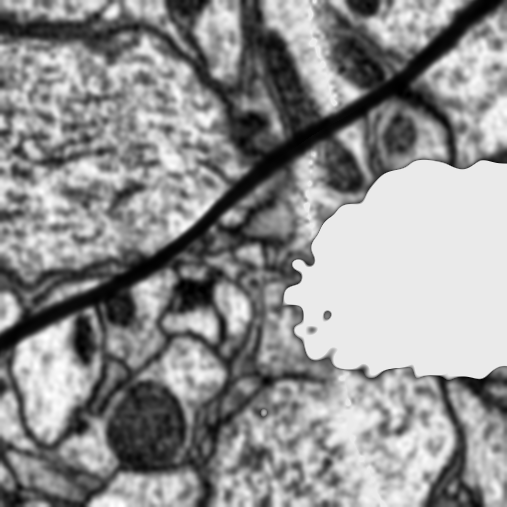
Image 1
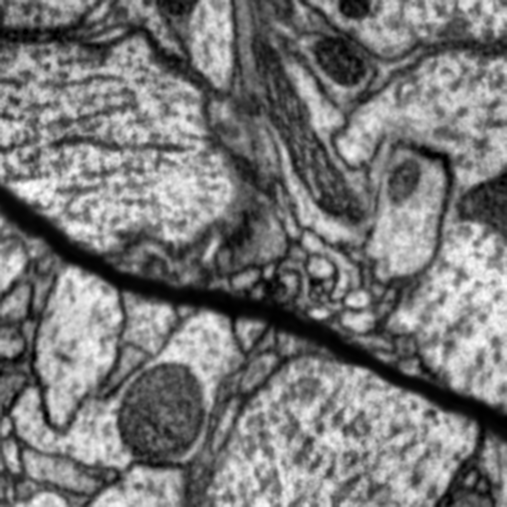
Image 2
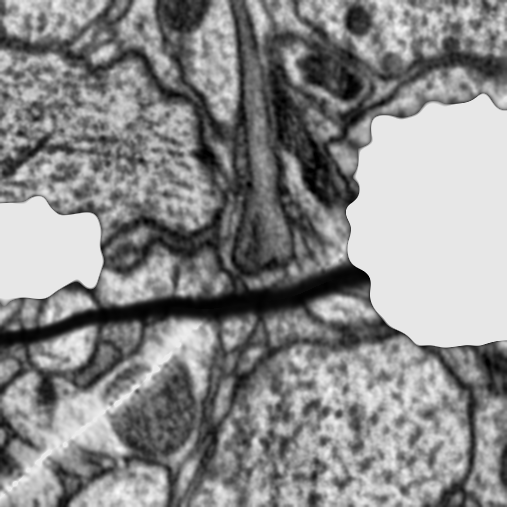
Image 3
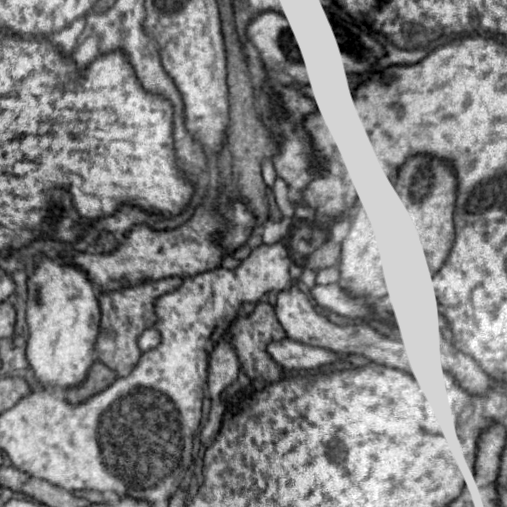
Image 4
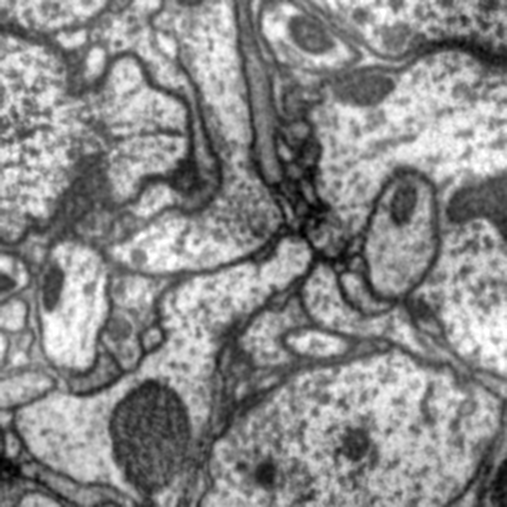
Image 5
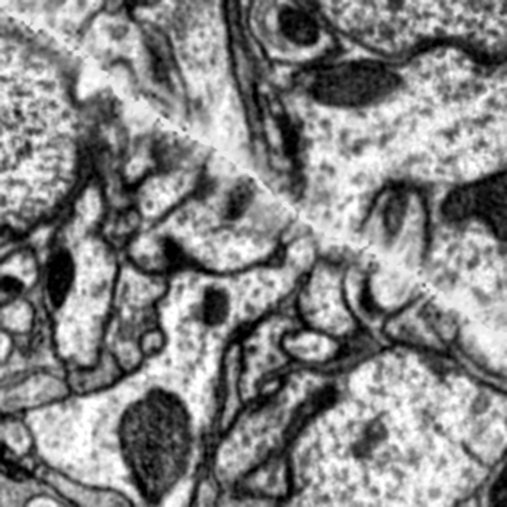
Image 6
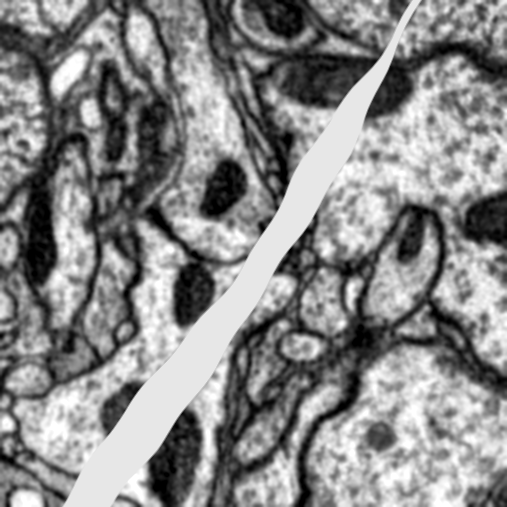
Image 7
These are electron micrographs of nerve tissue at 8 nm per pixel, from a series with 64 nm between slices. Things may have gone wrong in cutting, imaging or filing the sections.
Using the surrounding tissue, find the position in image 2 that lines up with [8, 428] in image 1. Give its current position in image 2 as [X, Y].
[21, 425]

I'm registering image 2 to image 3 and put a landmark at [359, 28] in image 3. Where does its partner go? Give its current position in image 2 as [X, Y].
[357, 13]

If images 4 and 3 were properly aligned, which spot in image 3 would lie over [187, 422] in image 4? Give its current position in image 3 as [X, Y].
[196, 390]

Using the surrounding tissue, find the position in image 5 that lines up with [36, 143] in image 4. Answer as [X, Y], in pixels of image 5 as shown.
[58, 135]

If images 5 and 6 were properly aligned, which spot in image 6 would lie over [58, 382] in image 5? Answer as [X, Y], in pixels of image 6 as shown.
[64, 385]

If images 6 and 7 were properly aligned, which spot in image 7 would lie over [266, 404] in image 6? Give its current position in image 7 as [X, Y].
[272, 408]

